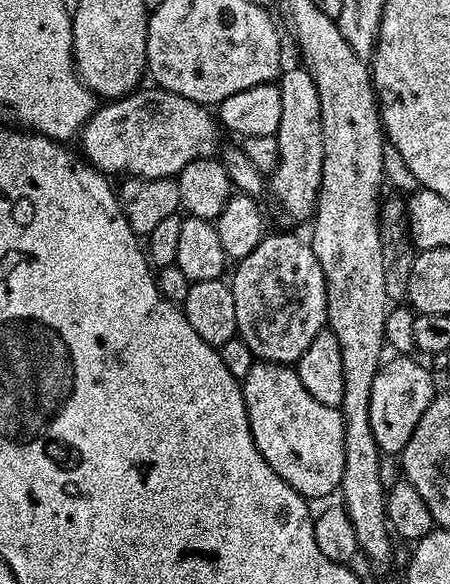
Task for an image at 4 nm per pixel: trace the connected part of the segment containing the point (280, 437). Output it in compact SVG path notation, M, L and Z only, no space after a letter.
M253 362L250 373L242 380L246 417L254 445L266 465L287 487L293 487L301 500L324 499L337 494L344 469L344 416L335 407L323 407L314 401L288 365Z

